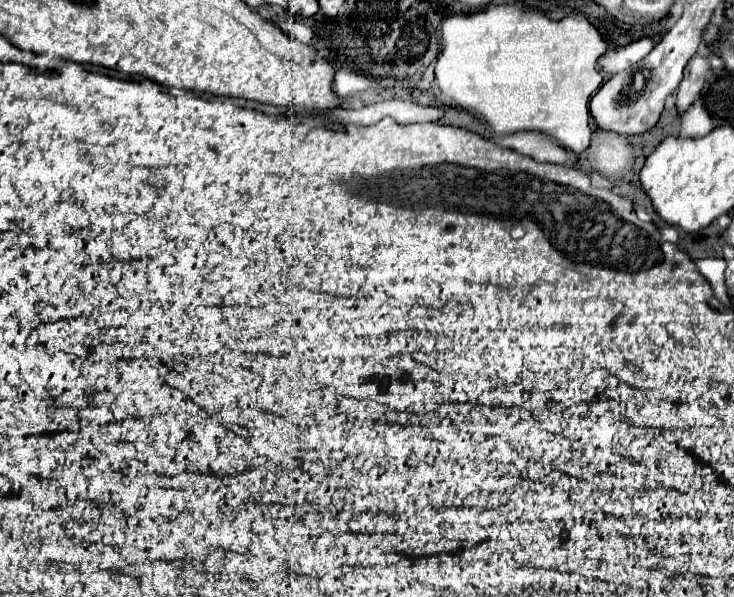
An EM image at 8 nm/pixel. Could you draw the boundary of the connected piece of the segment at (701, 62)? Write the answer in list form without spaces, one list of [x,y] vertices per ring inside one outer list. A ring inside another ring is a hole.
[[[695,55],[689,65],[685,67],[685,77],[679,85],[679,91],[677,91],[677,107],[679,111],[687,111],[689,105],[695,101],[697,93],[701,91],[703,87],[703,81],[705,81],[705,75],[709,73],[711,69],[711,63],[709,63],[709,55],[701,57],[701,55]]]

